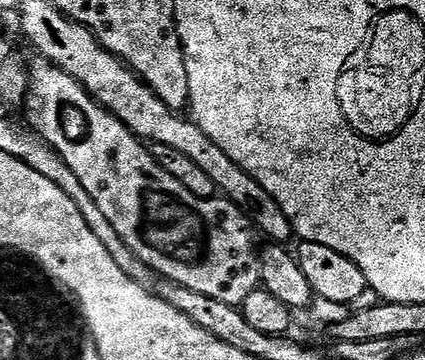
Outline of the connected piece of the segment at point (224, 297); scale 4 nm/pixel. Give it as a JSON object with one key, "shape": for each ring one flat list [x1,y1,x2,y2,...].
{"shape":[[35,57,35,60,29,63,29,98,26,100,26,107,27,121,32,127,30,127,30,130,38,138,42,139,48,147,52,147,55,150,61,157,61,161,65,161,65,165,69,165,69,169,73,169,73,174,77,177,77,181,81,181,81,186,85,189,85,193,89,193,89,197,93,197,93,201,101,209,101,213,105,213,105,218,109,220,109,225,113,225,113,229,117,229,121,241,125,241,127,248,144,265,151,268,156,276,163,275,159,277,162,277,166,282,176,283,185,289,193,289,193,293,205,293,205,297,213,297,213,301,225,301,225,305,230,307,242,308,245,297,249,297,249,293,253,293,260,286,261,278,258,268,257,246,255,247,257,235,253,230,251,220,243,214,243,211,237,204,231,202,226,197,216,197,213,199,193,197,193,193,189,193,189,189,185,189,185,185,181,185,181,181,177,181,177,177,170,175,163,166,155,162,155,158,152,157,148,144,144,140,131,132,114,113,105,110,74,77,69,73,65,73,57,65,50,63,48,59]]}

